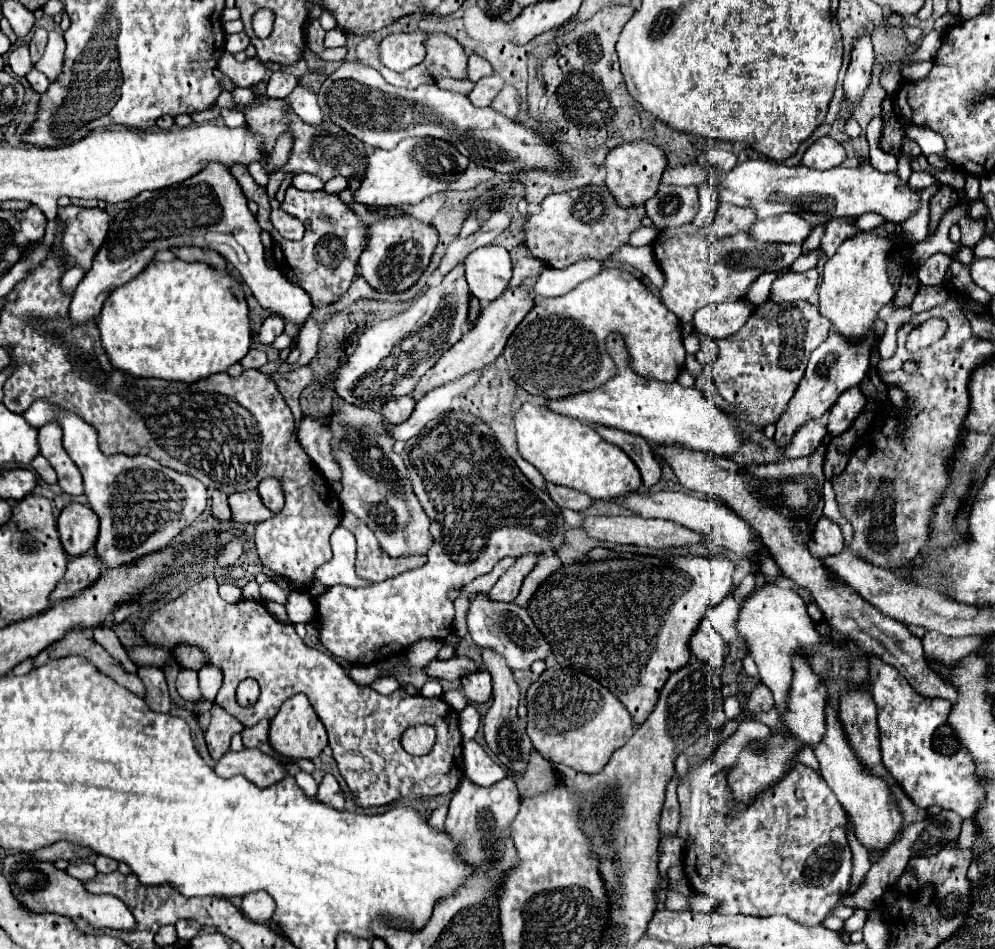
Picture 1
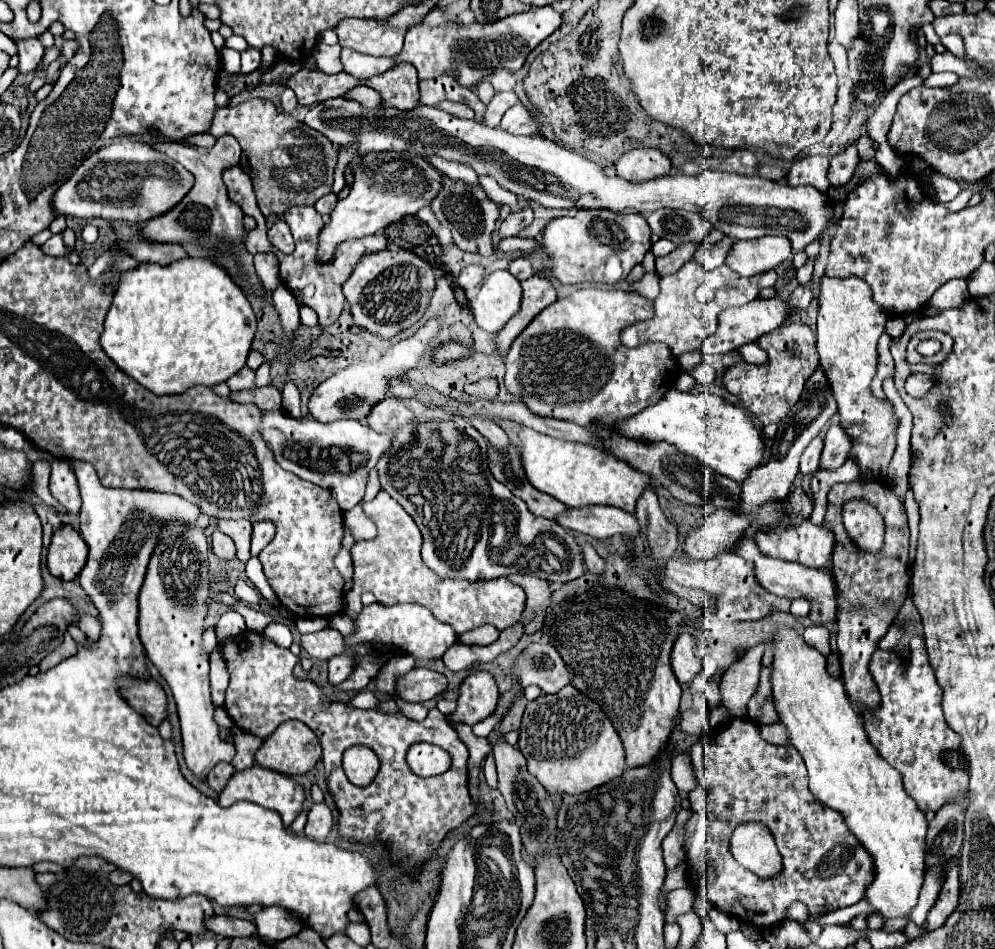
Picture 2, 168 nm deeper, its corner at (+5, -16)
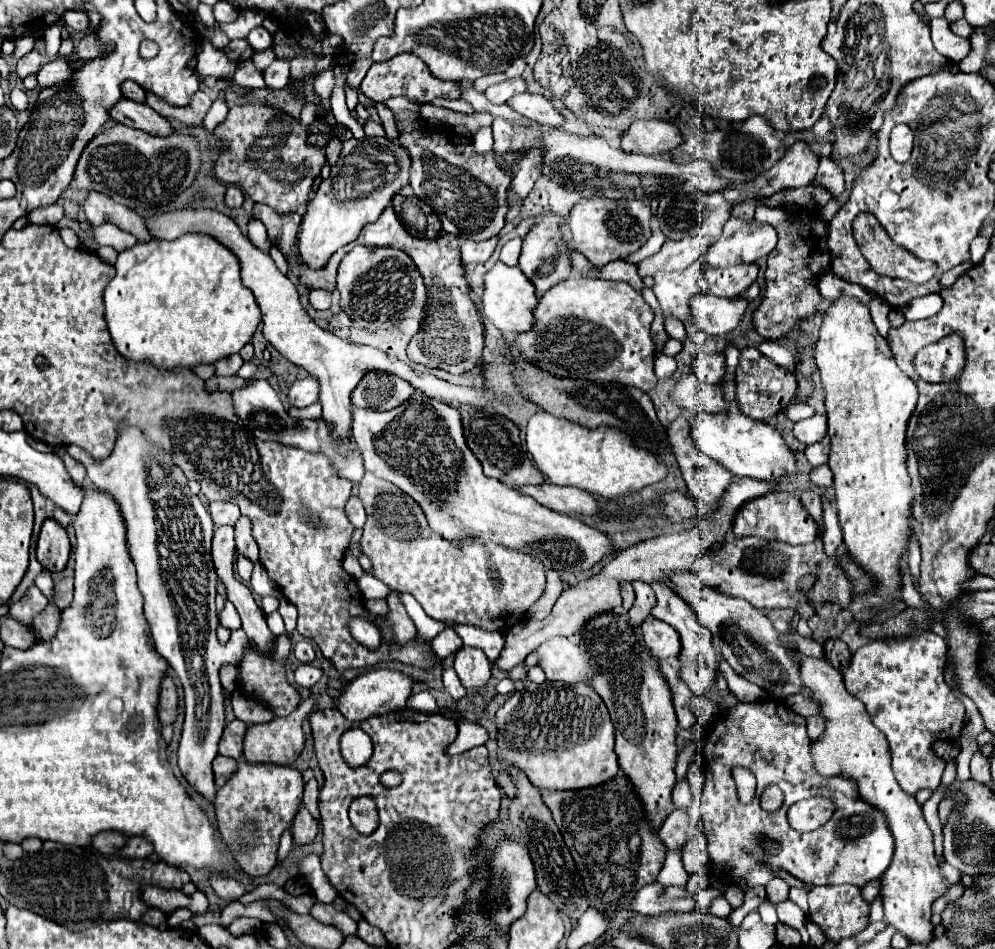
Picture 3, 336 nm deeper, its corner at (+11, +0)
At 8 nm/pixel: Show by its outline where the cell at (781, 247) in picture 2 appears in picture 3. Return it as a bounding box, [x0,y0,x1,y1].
[706,218,778,266]

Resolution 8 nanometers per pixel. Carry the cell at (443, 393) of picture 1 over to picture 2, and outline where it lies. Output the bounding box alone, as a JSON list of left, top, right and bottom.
[260,410,390,510]

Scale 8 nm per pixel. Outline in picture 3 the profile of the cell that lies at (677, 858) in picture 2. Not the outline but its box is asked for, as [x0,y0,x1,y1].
[672,782,692,810]

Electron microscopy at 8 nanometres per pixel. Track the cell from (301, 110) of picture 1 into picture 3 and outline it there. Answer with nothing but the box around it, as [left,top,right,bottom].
[262,60,290,90]

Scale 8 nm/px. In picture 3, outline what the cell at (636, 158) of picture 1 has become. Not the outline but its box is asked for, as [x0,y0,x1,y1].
[620,120,682,154]

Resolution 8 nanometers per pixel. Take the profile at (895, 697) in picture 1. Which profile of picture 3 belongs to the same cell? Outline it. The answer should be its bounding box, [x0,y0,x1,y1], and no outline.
[844,630,964,794]

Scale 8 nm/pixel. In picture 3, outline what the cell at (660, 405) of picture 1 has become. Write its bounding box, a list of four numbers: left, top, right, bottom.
[692,346,796,482]

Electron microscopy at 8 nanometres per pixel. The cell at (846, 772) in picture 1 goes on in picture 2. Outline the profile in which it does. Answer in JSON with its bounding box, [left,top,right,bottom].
[772,630,928,918]

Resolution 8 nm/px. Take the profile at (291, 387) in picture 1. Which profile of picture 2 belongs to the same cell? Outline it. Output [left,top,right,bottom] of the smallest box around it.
[228,386,282,412]

